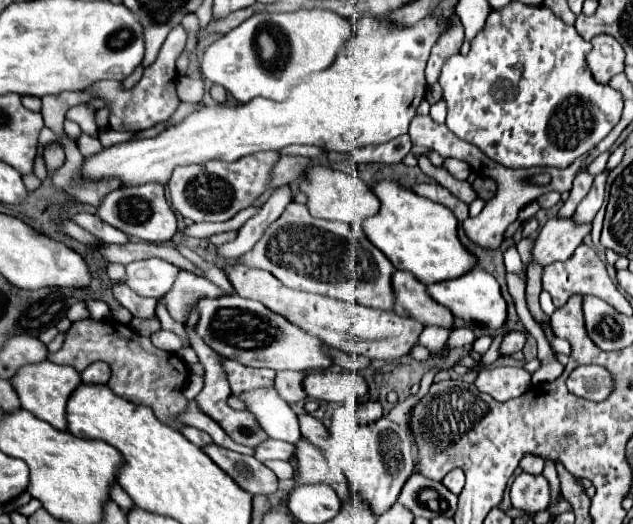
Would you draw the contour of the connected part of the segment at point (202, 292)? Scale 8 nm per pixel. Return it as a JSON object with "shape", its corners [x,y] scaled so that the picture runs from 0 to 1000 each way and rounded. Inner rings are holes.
{"shape":[[[284,517],[272,555],[262,567],[256,567],[256,578],[265,586],[275,613],[294,616],[300,601],[310,594],[310,578],[316,571],[344,571],[354,563],[360,563],[360,555],[351,555],[325,529],[306,525],[300,517]]]}

